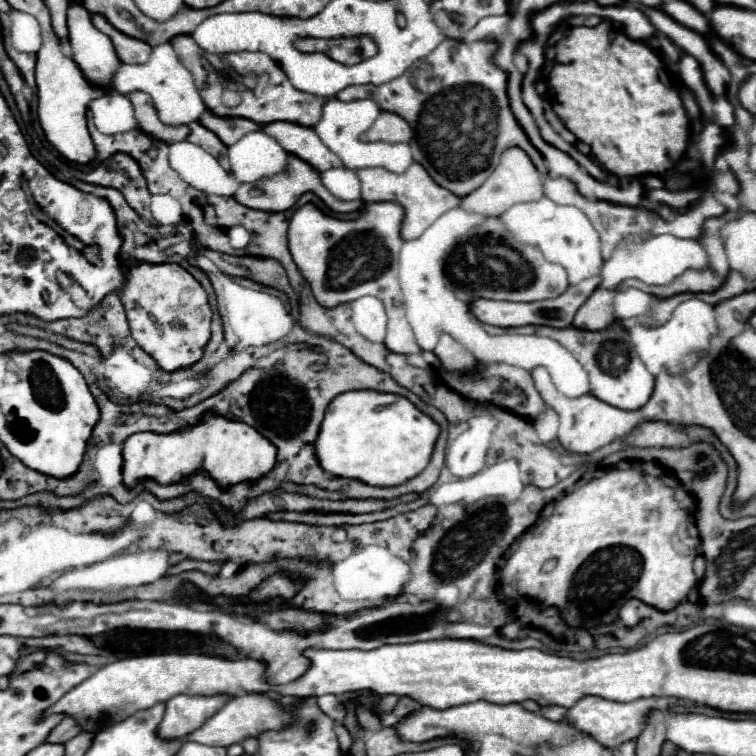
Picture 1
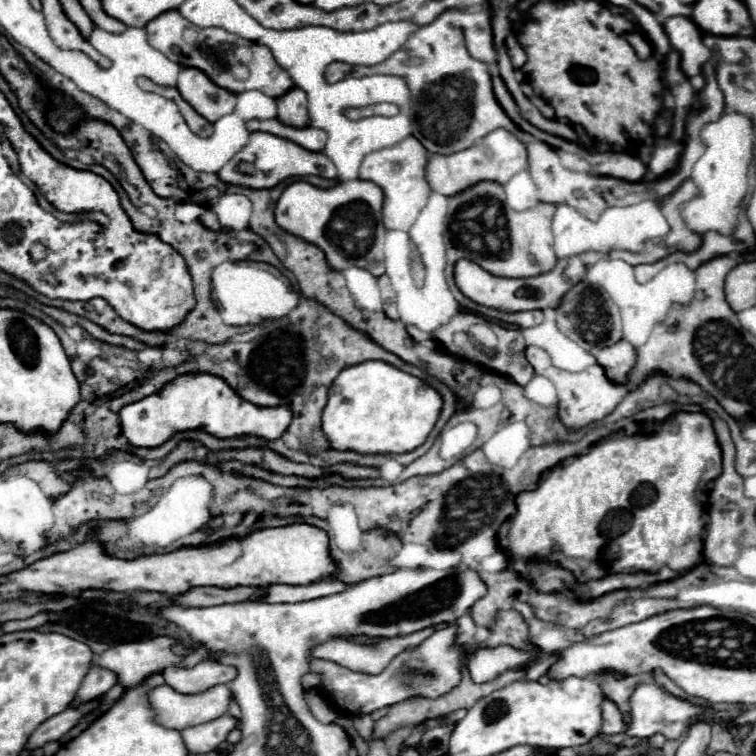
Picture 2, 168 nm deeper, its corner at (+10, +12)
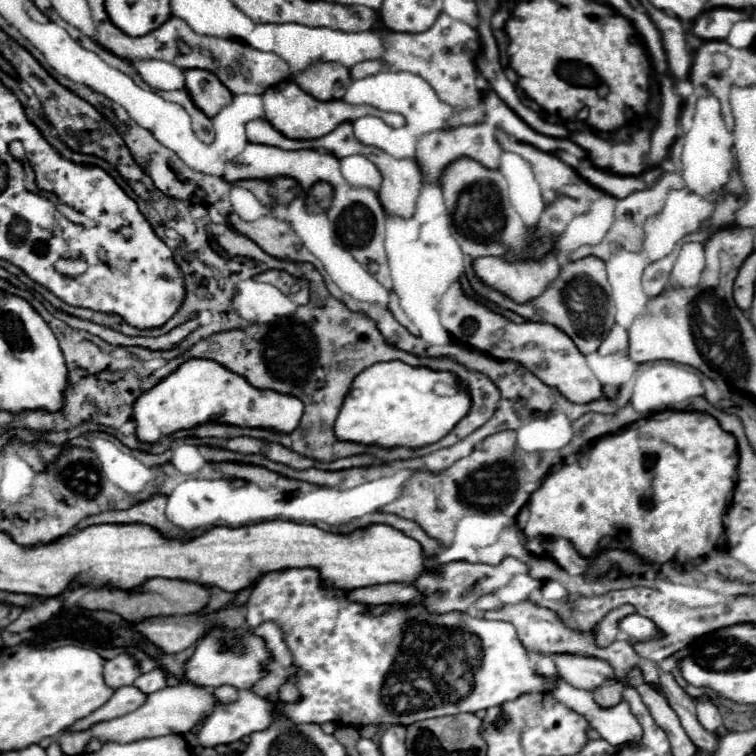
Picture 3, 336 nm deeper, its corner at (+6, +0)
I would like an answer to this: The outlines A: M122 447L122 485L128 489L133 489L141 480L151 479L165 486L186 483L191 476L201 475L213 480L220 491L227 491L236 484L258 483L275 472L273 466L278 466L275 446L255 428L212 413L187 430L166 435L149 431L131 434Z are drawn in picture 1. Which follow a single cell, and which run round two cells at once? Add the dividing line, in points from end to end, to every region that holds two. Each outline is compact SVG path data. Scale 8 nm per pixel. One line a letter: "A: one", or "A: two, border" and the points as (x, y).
A: one

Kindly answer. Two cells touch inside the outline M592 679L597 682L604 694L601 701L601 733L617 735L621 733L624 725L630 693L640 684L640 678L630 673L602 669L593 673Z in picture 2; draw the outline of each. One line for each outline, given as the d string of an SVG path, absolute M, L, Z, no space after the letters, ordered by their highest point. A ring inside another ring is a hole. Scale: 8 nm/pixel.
M602 669L593 673L592 679L597 682L598 687L601 687L604 697L613 700L625 716L630 693L640 684L639 676L613 669Z
M603 697L601 701L602 727L601 733L607 735L617 735L621 733L624 725L625 716L622 715L620 708L609 697Z

